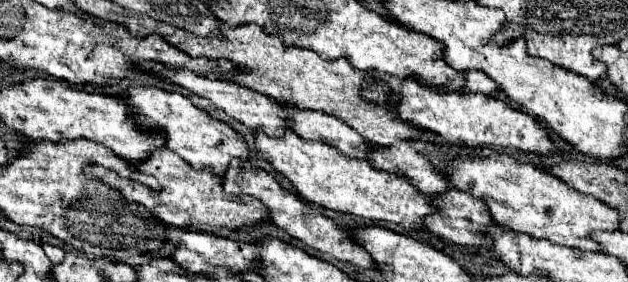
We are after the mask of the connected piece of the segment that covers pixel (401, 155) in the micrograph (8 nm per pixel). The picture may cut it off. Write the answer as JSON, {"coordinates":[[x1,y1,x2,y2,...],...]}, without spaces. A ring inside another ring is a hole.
{"coordinates":[[399,141,391,147,369,147,369,153,365,153,365,161,369,161,369,165,373,165,375,169,405,177,425,195,443,193,449,187,445,177,405,141]]}

